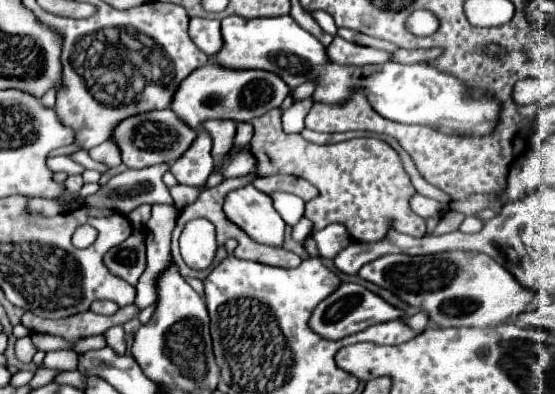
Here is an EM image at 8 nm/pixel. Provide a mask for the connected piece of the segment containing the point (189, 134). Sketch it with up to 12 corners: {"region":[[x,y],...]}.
{"region":[[169,109],[123,119],[111,133],[123,163],[173,163],[193,143]]}

